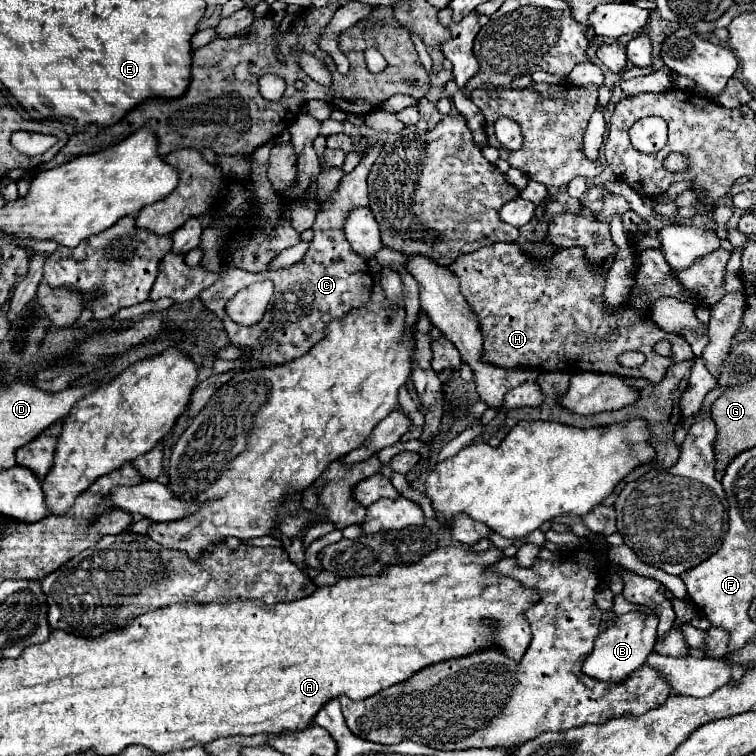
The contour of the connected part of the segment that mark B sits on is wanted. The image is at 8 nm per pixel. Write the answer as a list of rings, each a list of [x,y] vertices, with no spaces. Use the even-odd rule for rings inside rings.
[[[632,611],[632,613],[618,617],[612,627],[608,627],[604,633],[598,635],[594,651],[586,657],[582,665],[582,673],[598,681],[622,683],[630,673],[640,669],[648,653],[654,651],[652,645],[656,643],[656,627],[658,627],[656,615],[644,615],[638,611]]]

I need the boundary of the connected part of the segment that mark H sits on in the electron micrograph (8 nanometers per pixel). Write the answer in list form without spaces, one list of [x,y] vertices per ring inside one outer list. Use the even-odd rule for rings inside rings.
[[[496,243],[482,247],[474,253],[460,255],[448,267],[460,279],[460,293],[470,303],[472,311],[480,319],[480,329],[484,335],[484,361],[498,365],[498,367],[530,367],[530,369],[544,369],[544,371],[600,371],[600,373],[614,373],[622,377],[634,379],[648,379],[650,383],[660,383],[666,375],[666,369],[674,361],[692,359],[694,353],[690,345],[676,333],[660,331],[660,327],[644,313],[630,309],[628,303],[606,309],[604,307],[604,283],[606,271],[600,267],[590,267],[584,263],[584,249],[572,247],[562,249],[552,255],[552,259],[544,263],[530,261],[516,243]],[[660,339],[668,339],[672,343],[672,357],[660,357],[654,351],[654,345]],[[622,351],[640,351],[646,355],[646,361],[638,369],[626,369],[618,363],[618,355]]]

